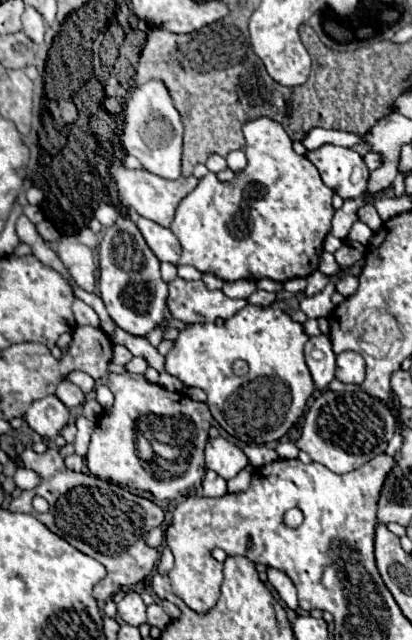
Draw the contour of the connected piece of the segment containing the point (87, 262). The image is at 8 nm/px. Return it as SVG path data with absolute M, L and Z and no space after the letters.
M62 237L58 243L58 257L70 277L76 281L78 287L84 291L94 291L96 279L94 279L94 253L90 247L78 243L74 237Z

